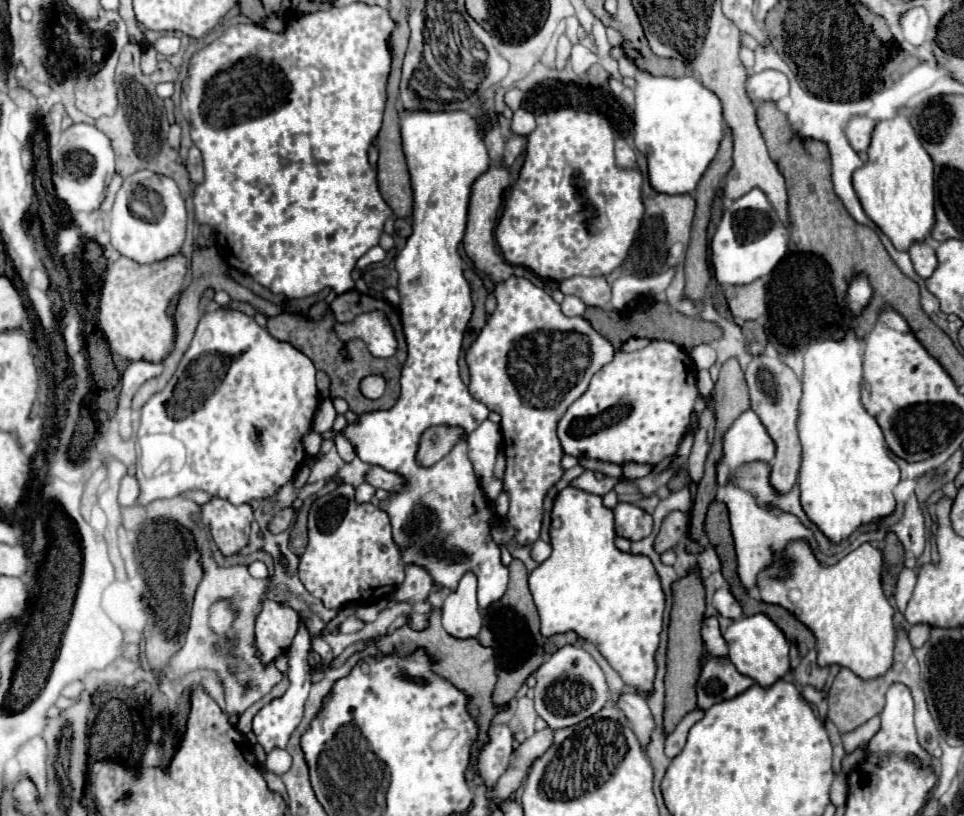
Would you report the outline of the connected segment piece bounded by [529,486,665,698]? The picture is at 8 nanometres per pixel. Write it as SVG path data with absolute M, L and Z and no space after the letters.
M573 486L565 488L553 504L551 546L551 556L529 574L529 588L541 616L541 634L553 636L569 630L577 632L581 638L591 640L597 646L597 650L625 684L637 688L639 696L643 698L651 696L657 672L655 652L659 648L659 634L663 630L665 610L665 594L653 562L647 556L621 552L615 546L613 510L603 506L601 496L589 494Z

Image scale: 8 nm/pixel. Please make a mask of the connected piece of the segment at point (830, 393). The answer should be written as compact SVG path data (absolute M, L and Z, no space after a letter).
M847 328L839 340L833 340L831 334L823 332L809 340L805 352L803 396L797 418L797 432L803 446L803 462L799 470L801 506L831 542L841 542L861 524L891 514L895 510L893 488L901 480L899 466L887 454L887 444L877 420L861 404L861 362L863 344L853 328Z

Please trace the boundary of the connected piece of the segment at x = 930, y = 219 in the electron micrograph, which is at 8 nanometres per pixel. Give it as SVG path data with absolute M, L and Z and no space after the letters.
M899 114L875 126L869 160L855 170L853 184L867 216L881 228L895 248L907 252L911 244L927 240L935 226L935 180L931 156L921 146L909 118Z

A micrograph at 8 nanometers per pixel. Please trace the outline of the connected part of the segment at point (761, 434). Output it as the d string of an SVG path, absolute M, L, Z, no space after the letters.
M753 410L743 412L733 426L727 430L725 440L723 440L723 458L717 466L717 482L723 484L723 480L727 480L727 476L731 476L731 472L735 472L735 468L739 464L745 462L755 462L755 460L763 460L763 462L771 462L775 458L775 442L773 438L767 434L765 426L761 424L759 416Z

